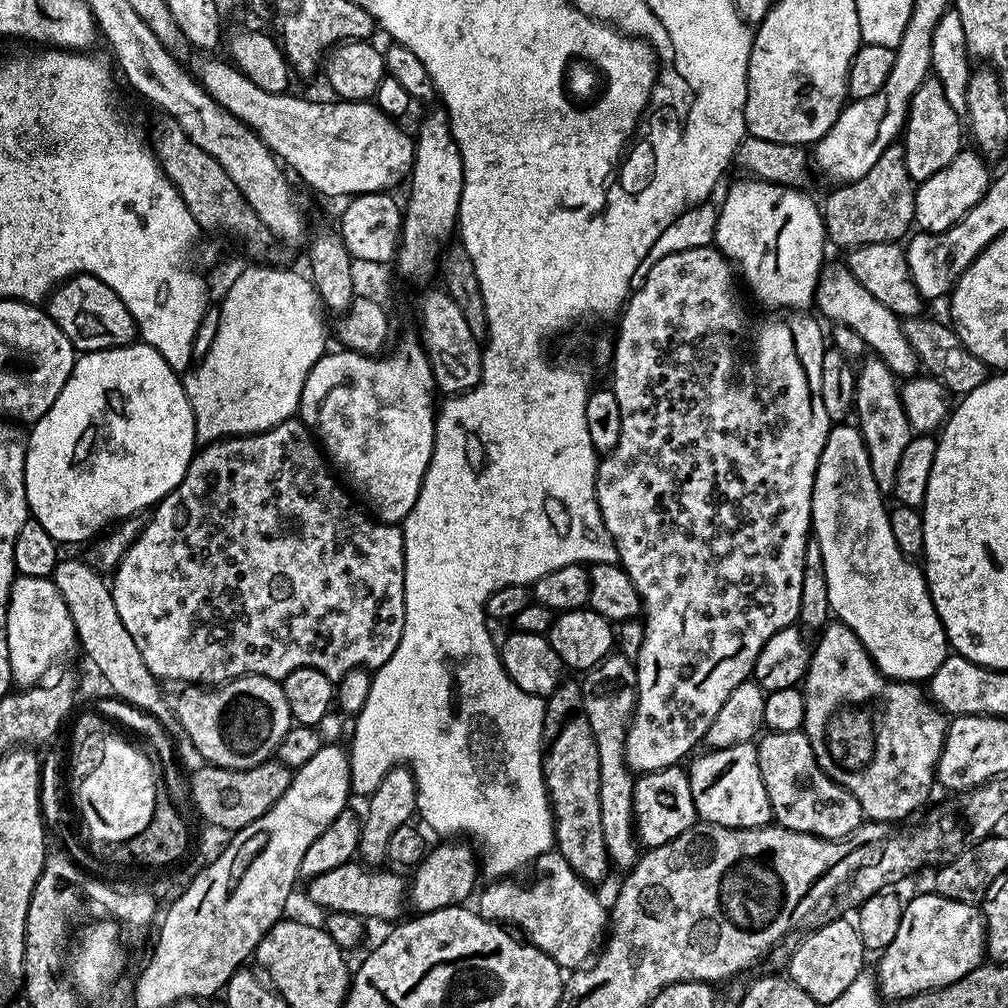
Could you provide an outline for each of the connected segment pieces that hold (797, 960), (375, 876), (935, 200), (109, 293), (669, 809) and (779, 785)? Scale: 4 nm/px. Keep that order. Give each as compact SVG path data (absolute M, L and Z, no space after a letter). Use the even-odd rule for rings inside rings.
M851 919L832 920L821 928L816 928L805 940L801 939L792 951L792 961L788 963L786 976L797 984L810 998L814 998L817 1005L826 1006L858 978L858 974L865 971L864 957L866 951L859 936L859 930Z
M360 862L334 866L334 870L326 870L326 874L311 877L307 881L306 891L311 901L316 902L328 912L349 912L361 918L373 916L376 920L399 921L400 911L403 910L404 904L406 908L405 877L403 880L400 877L403 875L396 870L380 871L384 870L369 870Z
M960 151L952 159L950 166L942 166L938 174L930 174L930 178L919 181L914 206L914 224L919 231L941 232L953 228L986 194L990 183L988 164L984 161L987 159L979 151L971 151Z
M77 274L68 277L53 291L46 304L52 321L70 338L77 353L97 352L107 348L121 348L137 343L136 323L128 307L106 282L93 276Z
M680 766L637 775L632 795L632 822L637 841L645 849L657 848L690 830L697 823L694 794L690 794L688 772Z
M765 731L756 744L756 753L762 786L766 786L772 818L779 827L810 834L819 840L844 842L847 836L855 837L866 820L862 806L858 806L858 798L854 798L854 794L833 782L818 766L814 750L803 731Z

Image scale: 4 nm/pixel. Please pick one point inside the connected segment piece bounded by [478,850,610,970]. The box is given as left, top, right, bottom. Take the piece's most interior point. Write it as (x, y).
(558, 912)

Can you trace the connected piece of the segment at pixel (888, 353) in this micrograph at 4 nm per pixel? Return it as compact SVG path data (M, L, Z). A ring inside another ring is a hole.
M843 263L831 264L823 269L823 279L816 287L814 304L815 307L820 307L819 315L829 316L832 322L853 328L858 338L862 338L862 342L871 351L872 348L876 351L873 353L886 362L886 366L890 366L890 370L897 378L915 377L921 371L922 365L914 346L910 346L906 338L901 317L886 310L886 306L882 306L882 302L878 302L878 298L874 298L874 294L870 294L870 290L866 290L866 286L858 282L858 278L854 278L854 274L847 266Z

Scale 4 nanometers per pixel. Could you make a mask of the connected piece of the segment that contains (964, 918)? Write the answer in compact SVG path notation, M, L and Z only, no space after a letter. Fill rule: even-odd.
M928 890L925 896L916 896L912 901L903 905L903 912L901 914L901 921L898 927L898 934L895 935L894 940L890 942L888 946L879 953L878 959L880 959L880 972L878 971L878 991L885 1001L893 1002L896 1000L905 1000L910 998L914 994L922 994L923 992L929 992L935 988L941 988L946 986L950 982L958 982L967 974L970 970L979 968L982 961L986 956L986 937L984 935L984 917L981 909L975 904L967 904L966 902L954 902L950 898L942 898L937 896L935 891Z

